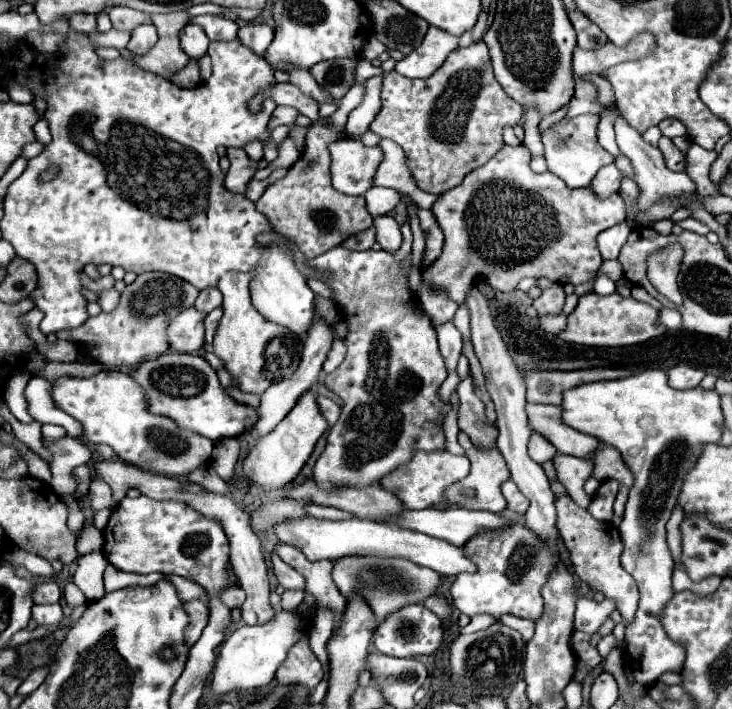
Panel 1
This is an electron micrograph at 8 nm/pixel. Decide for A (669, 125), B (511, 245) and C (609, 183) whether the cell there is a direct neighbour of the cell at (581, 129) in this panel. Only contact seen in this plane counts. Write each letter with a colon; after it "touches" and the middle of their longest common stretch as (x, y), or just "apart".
A: apart
B: touches (564, 181)
C: touches (598, 172)

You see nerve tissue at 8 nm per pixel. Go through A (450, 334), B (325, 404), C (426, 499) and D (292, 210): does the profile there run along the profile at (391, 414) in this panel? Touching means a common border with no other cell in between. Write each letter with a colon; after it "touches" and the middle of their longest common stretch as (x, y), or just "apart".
A: touches (440, 350)
B: touches (338, 417)
C: touches (410, 460)
D: touches (324, 252)

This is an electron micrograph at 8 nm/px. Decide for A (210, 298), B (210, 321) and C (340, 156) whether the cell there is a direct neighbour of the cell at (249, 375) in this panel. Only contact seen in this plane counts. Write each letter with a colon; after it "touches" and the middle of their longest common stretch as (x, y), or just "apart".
A: touches (221, 294)
B: touches (217, 325)
C: apart

